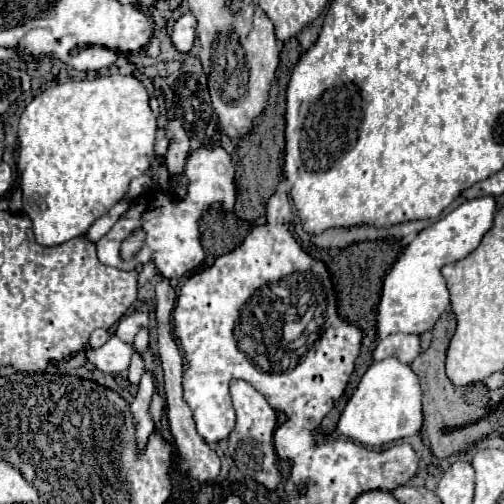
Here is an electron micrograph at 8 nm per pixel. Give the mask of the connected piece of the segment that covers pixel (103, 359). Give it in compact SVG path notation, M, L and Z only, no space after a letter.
M113 335L99 349L91 349L91 347L85 349L85 355L87 355L87 361L91 361L95 365L95 369L117 375L129 367L131 347Z

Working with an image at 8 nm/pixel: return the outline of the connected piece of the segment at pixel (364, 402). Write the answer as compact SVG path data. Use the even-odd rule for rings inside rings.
M387 357L379 363L373 363L365 371L355 393L347 401L345 411L341 413L337 429L341 435L367 447L383 447L391 441L419 433L421 423L421 387L417 375L409 365L395 357Z

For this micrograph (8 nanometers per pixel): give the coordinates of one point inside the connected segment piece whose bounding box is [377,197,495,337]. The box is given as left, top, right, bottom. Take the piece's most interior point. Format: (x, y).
(414, 295)

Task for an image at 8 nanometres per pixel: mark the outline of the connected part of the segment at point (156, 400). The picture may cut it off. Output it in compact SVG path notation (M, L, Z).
M155 389L154 394L152 396L152 400L150 403L150 412L153 420L155 422L160 421L162 411L163 411L163 399L159 395L157 389Z

